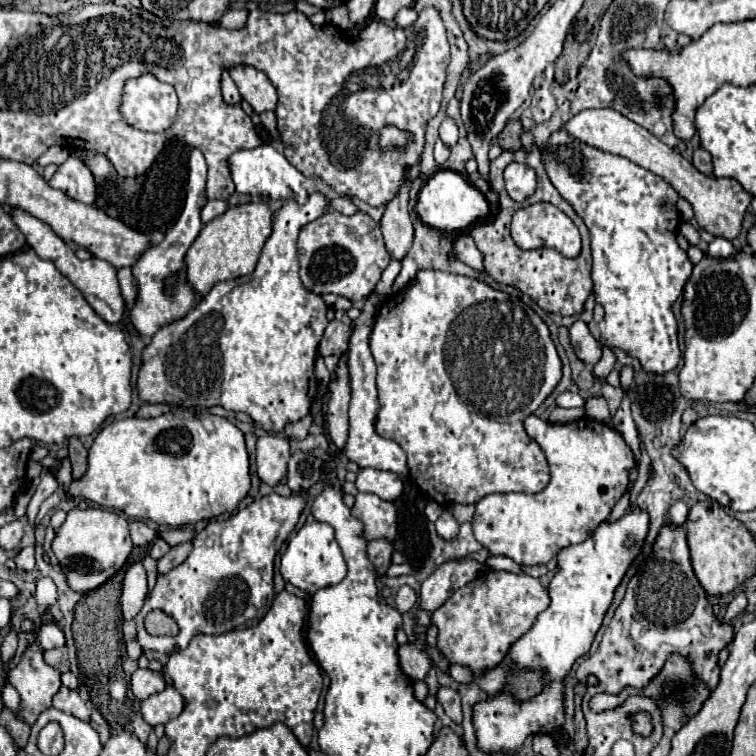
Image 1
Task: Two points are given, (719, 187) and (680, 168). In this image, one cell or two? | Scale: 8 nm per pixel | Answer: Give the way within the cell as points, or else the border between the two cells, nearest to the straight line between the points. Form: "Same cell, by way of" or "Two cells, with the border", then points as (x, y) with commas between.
Same cell, by way of (699, 177)

